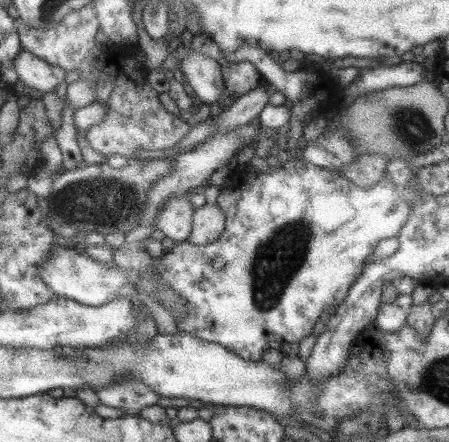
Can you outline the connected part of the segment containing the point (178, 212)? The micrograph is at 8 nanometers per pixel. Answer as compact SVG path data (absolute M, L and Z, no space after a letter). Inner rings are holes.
M189 195L171 197L156 214L156 228L175 242L185 241L192 233L192 220L196 208Z

